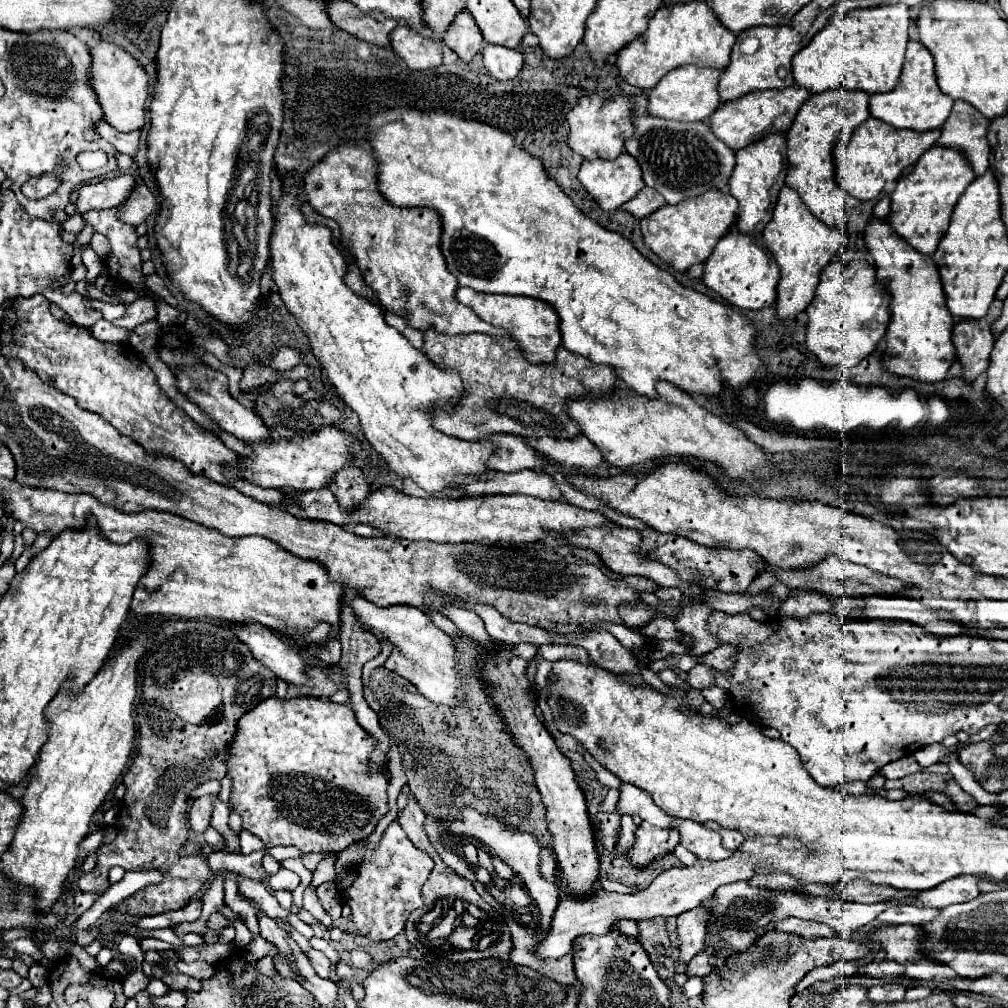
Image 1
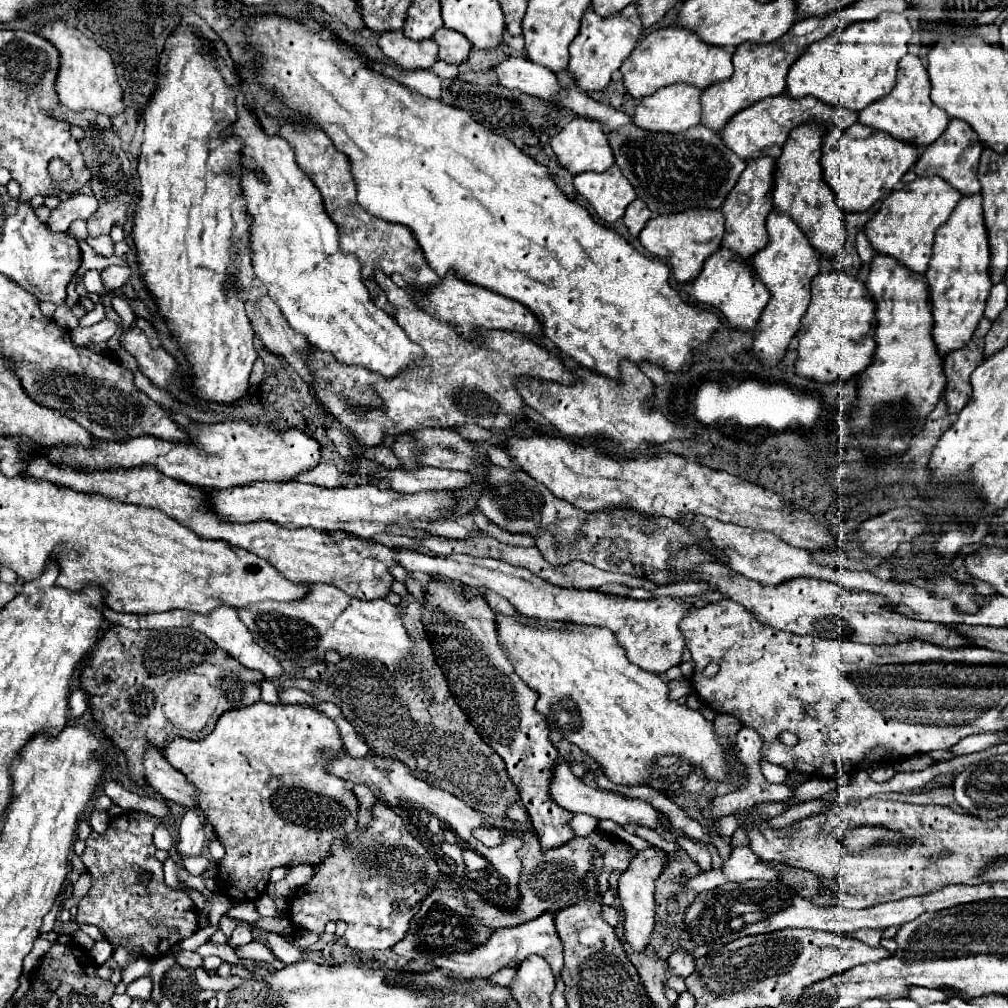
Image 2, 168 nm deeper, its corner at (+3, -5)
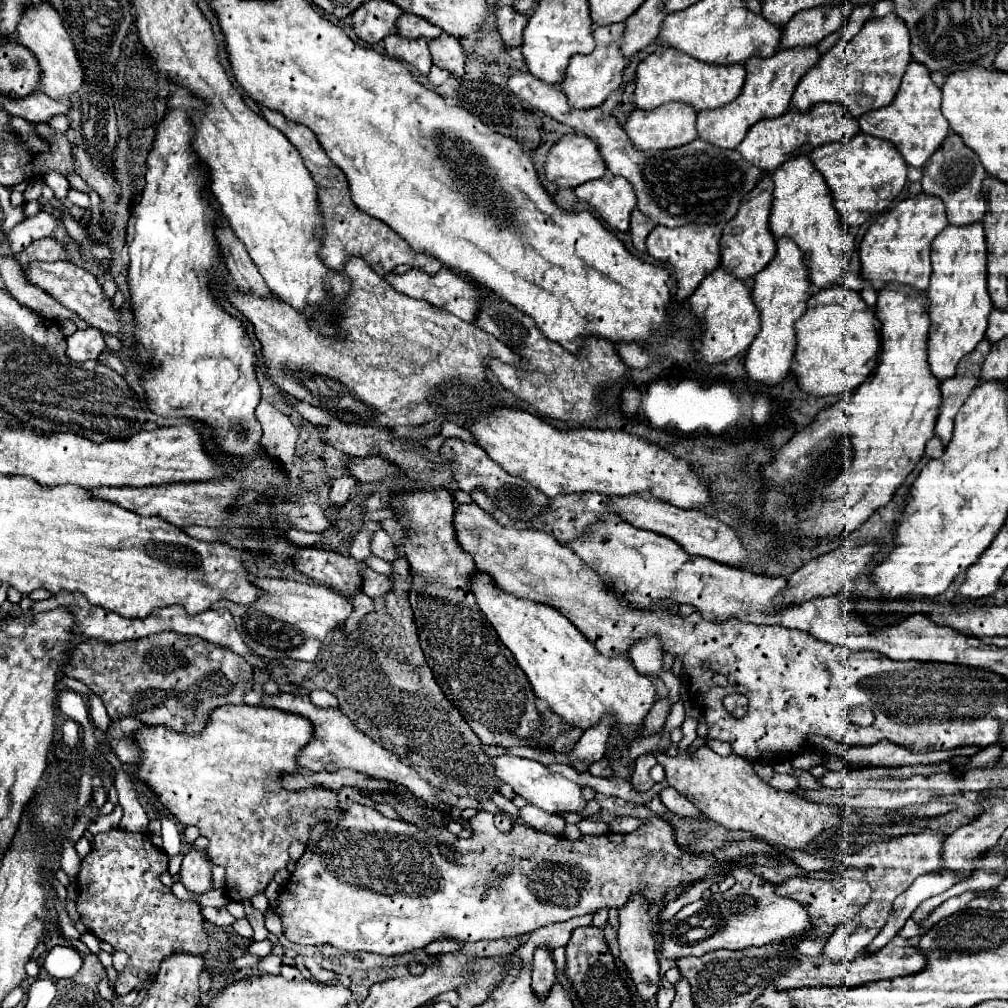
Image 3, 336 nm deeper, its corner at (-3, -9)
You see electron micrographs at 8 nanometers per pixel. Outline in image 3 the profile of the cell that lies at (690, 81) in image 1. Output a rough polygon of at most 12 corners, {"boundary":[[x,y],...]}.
{"boundary":[[695,107],[635,109],[625,129],[637,149],[671,149],[697,137]]}

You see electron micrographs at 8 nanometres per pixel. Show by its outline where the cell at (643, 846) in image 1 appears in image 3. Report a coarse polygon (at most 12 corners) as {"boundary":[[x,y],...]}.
{"boundary":[[653,905],[619,907],[619,951],[641,999],[659,989]]}

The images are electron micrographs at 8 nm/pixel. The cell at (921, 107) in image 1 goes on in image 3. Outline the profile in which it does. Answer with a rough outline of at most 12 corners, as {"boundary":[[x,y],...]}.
{"boundary":[[911,61],[891,105],[859,117],[923,167],[949,133],[941,89]]}

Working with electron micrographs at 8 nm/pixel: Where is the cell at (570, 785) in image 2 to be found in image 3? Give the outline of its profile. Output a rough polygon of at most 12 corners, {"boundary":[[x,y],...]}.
{"boundary":[[495,757],[495,775],[549,813],[583,811],[583,789],[531,759]]}

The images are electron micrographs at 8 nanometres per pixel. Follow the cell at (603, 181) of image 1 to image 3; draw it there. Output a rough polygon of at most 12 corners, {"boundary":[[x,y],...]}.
{"boundary":[[607,173],[575,187],[613,229],[629,229],[631,183]]}

